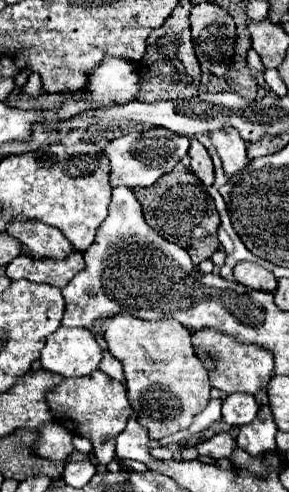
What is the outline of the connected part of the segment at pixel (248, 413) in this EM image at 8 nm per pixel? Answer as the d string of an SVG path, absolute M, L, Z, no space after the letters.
M232 393L222 401L222 419L228 425L248 425L258 413L258 403L250 393Z

